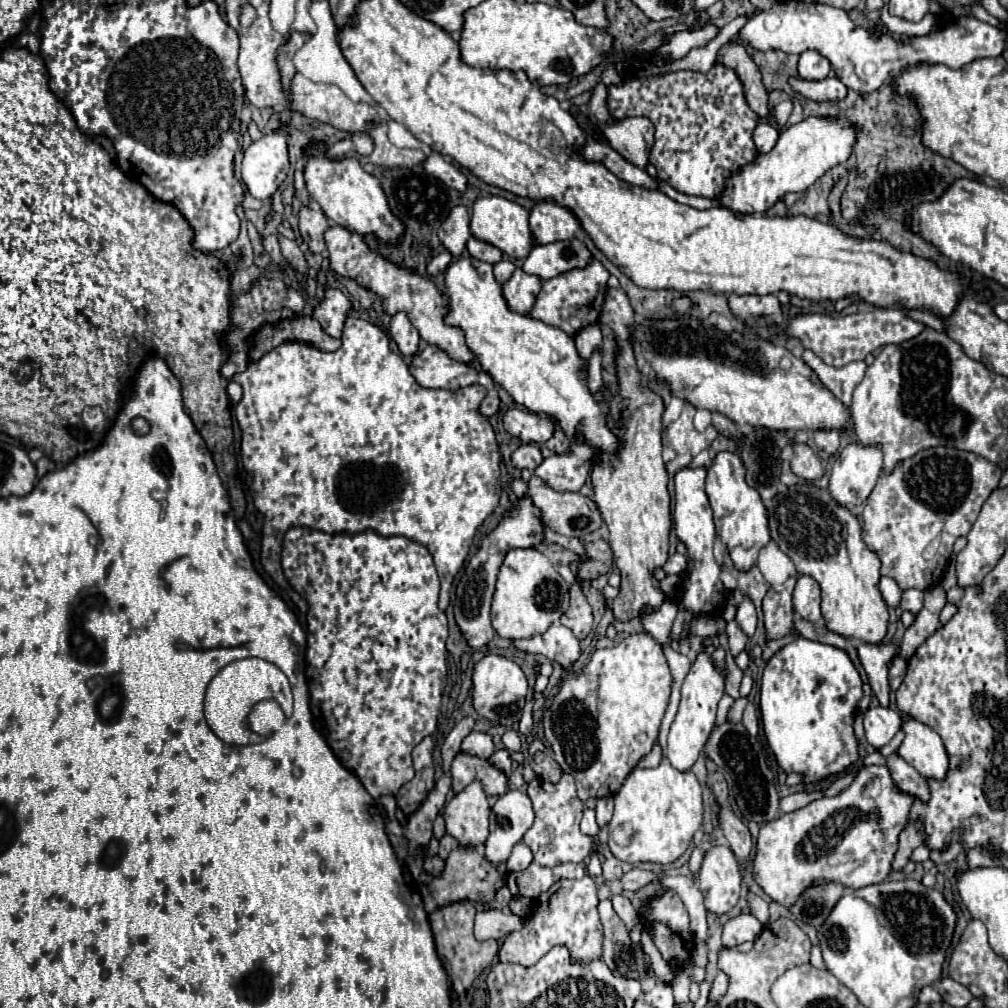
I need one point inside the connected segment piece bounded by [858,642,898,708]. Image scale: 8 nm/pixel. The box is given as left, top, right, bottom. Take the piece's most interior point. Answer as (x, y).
(875, 659)

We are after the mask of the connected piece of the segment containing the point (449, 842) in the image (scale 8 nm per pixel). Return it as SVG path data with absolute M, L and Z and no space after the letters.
M444 834L444 836L442 836L442 840L440 840L440 850L438 850L438 856L446 860L446 856L450 854L450 850L452 850L452 848L456 848L456 846L458 846L458 840L456 840L456 838L452 838L450 834Z

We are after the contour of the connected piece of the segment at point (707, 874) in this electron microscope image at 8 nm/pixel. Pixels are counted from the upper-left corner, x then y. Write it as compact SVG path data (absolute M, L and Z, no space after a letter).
M714 844L706 850L698 872L698 888L704 894L706 910L714 914L730 912L736 906L742 890L742 874L728 846Z

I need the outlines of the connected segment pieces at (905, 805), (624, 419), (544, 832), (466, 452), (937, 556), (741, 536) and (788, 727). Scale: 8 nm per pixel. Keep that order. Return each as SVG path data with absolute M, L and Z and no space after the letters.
M864 766L848 790L836 796L822 796L808 806L782 814L780 818L760 826L756 854L752 858L752 874L758 886L778 904L790 908L806 888L816 884L842 884L844 888L862 888L884 882L892 874L892 860L898 850L898 836L910 824L912 794L896 788L888 766Z
M608 288L606 300L600 312L600 322L608 324L616 338L618 338L618 356L616 356L616 368L618 368L618 380L620 380L620 392L610 398L610 412L608 412L608 426L610 430L624 442L622 450L618 454L602 454L596 460L596 466L592 468L592 486L594 486L594 500L598 504L598 510L608 526L610 538L608 544L614 552L614 562L620 570L622 584L620 594L612 600L612 614L620 622L628 622L632 618L638 618L644 608L658 610L664 602L664 592L660 588L660 582L654 578L654 570L662 568L668 560L668 534L670 534L670 494L668 494L668 474L662 460L662 412L664 404L662 398L656 396L650 390L640 390L640 374L636 366L634 352L630 348L630 332L634 326L634 310L630 306L628 296L620 288Z
M562 774L562 778L556 784L534 778L528 782L526 794L532 800L536 818L534 818L534 824L526 830L522 842L532 850L534 862L548 868L564 862L584 862L594 852L594 838L580 832L584 802L576 796L572 774Z
M350 316L344 324L342 332L342 346L336 352L322 352L318 348L312 348L302 342L284 342L282 346L274 348L272 352L264 354L260 360L250 362L244 372L238 372L232 376L234 382L242 386L242 400L238 406L234 406L236 420L242 430L242 464L248 474L248 484L250 484L250 494L254 500L254 506L258 512L264 514L264 528L262 528L262 548L260 548L260 562L266 570L266 574L276 582L276 584L288 584L280 566L280 548L282 548L282 538L284 534L294 528L294 526L310 526L320 532L330 532L330 534L360 534L366 530L374 530L380 536L404 536L408 540L414 540L428 548L428 552L434 558L438 576L440 576L440 610L448 608L450 602L450 588L454 582L454 576L460 572L464 566L464 560L470 552L472 538L478 530L478 526L494 512L500 500L498 492L498 478L500 478L500 454L498 454L498 444L494 430L488 422L486 416L480 414L480 402L486 396L484 386L466 386L460 390L430 390L422 388L414 376L410 374L406 362L402 360L400 354L392 352L390 340L382 328L376 324Z
M934 446L916 452L912 458L906 458L894 466L892 472L882 472L872 494L864 506L864 542L878 554L882 568L880 574L894 578L902 590L916 588L928 590L942 580L944 566L952 554L952 544L956 538L966 536L976 522L982 504L994 488L998 488L1002 468L988 462L984 456L974 452L956 450L952 446Z
M720 452L712 466L708 468L706 478L706 494L710 498L710 506L714 510L714 524L720 540L726 544L728 554L740 572L748 572L758 562L758 552L770 542L766 508L760 500L760 494L750 488L744 480L744 466L740 466L740 458L732 452Z
M796 638L794 642L780 648L766 664L760 686L760 718L766 742L776 756L778 766L784 772L802 774L802 784L822 782L828 776L838 776L860 760L858 738L854 736L854 716L862 698L862 680L852 664L850 656L830 644Z

